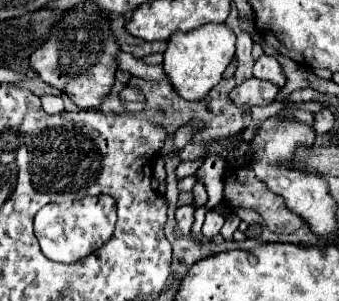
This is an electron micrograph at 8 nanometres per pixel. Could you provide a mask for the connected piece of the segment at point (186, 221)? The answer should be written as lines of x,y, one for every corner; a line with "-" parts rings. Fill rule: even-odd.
183,205
175,211
175,219
177,219
177,227
183,235
187,235
191,231
191,225
193,225
193,213
195,213
195,207
193,205

